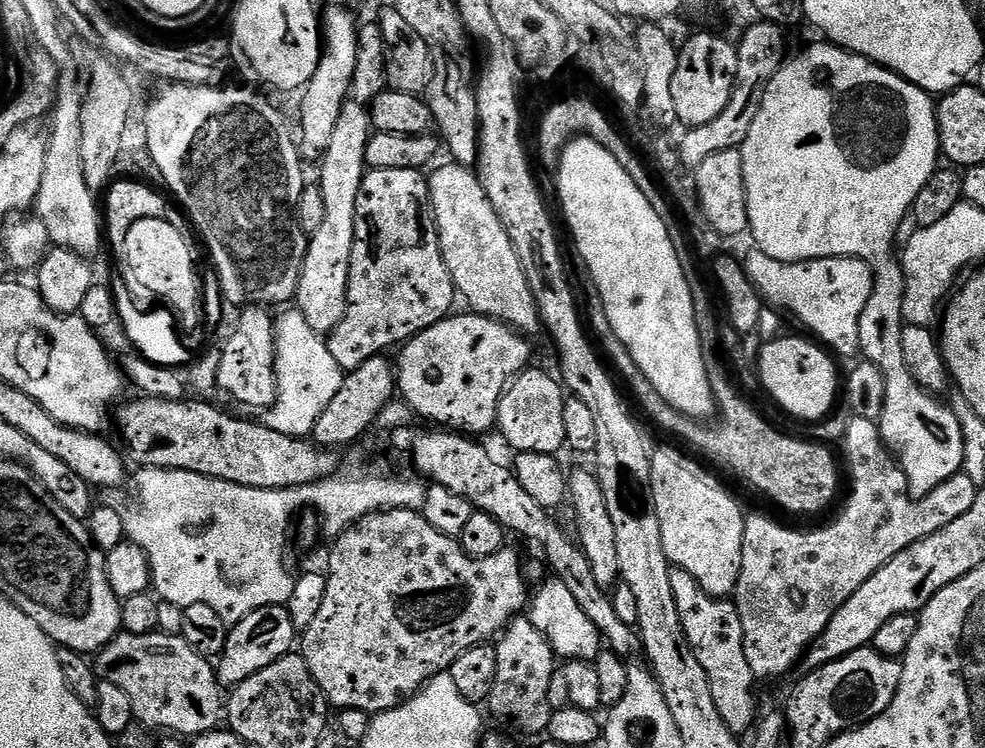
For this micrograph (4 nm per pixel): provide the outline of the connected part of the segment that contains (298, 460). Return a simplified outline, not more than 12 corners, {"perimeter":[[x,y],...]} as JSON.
{"perimeter":[[200,400],[117,416],[140,468],[278,490],[337,475],[335,451]]}

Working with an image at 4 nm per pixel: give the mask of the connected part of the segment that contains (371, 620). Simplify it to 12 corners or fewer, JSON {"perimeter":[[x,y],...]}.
{"perimeter":[[423,511],[335,537],[298,648],[329,705],[405,704],[527,609],[520,556]]}

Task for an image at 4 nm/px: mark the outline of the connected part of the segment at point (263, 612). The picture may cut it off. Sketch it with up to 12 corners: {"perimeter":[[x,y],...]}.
{"perimeter":[[285,605],[229,627],[215,665],[231,690],[289,655],[298,630]]}

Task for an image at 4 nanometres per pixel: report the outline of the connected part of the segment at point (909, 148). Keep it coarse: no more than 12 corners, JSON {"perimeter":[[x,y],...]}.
{"perimeter":[[867,55],[780,67],[739,149],[755,247],[872,268],[859,355],[921,500],[960,420],[906,370],[896,235],[936,104]]}

